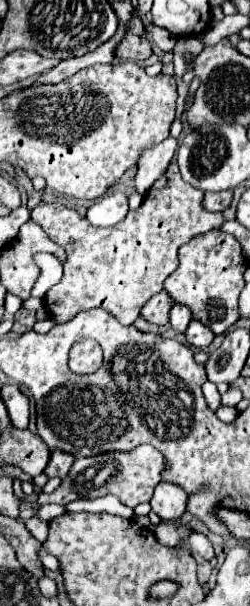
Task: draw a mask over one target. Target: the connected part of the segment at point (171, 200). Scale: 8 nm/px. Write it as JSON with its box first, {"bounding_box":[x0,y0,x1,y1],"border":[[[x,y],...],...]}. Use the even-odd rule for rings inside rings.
{"bounding_box":[31,160,223,324],"border":[[[173,160],[165,174],[151,186],[139,210],[129,212],[125,220],[109,228],[91,226],[87,218],[63,204],[37,204],[31,212],[31,220],[67,252],[63,278],[45,296],[49,314],[61,324],[71,320],[75,312],[101,306],[113,312],[121,324],[133,324],[143,304],[163,290],[165,278],[177,268],[179,246],[223,224],[221,214],[207,212],[201,206],[203,194],[203,190],[181,180],[177,162]]]}

